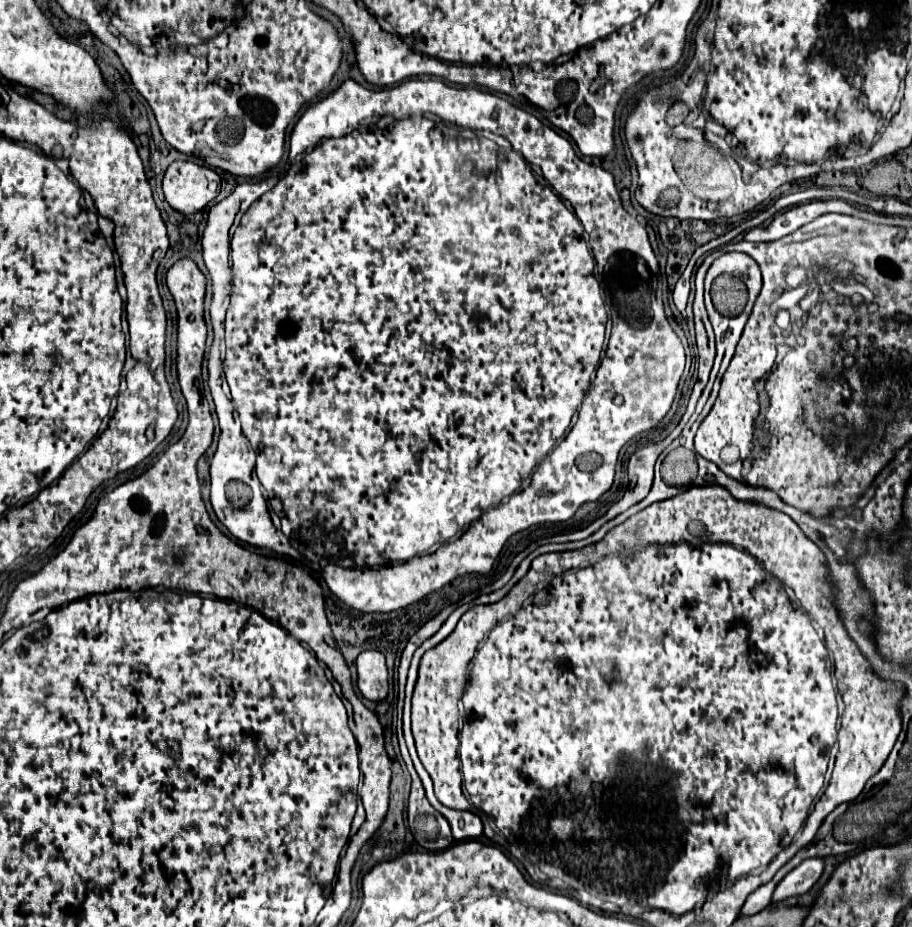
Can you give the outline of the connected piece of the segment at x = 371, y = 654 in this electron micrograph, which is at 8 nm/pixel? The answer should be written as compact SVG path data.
M365 650L357 658L357 688L373 702L387 696L387 664L379 650Z

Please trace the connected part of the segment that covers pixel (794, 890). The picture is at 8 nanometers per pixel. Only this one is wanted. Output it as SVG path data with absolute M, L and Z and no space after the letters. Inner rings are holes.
M809 858L801 862L797 868L793 868L775 888L773 902L783 902L793 896L801 896L811 890L811 886L819 880L823 872L823 860L821 858Z

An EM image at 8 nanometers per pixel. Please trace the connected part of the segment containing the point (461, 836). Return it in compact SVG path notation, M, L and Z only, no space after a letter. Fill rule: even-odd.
M425 782L425 786L427 786L427 798L429 798L431 806L447 818L447 822L449 822L449 826L453 830L453 838L457 842L479 838L483 834L483 824L481 824L481 818L477 814L473 814L473 812L461 812L461 810L449 810L447 806L443 806L435 798L435 794L431 790L431 784Z

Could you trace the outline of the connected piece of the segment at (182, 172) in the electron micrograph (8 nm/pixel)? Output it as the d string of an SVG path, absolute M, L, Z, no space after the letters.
M189 160L173 162L163 176L165 200L185 216L203 210L219 194L219 186L217 172Z

